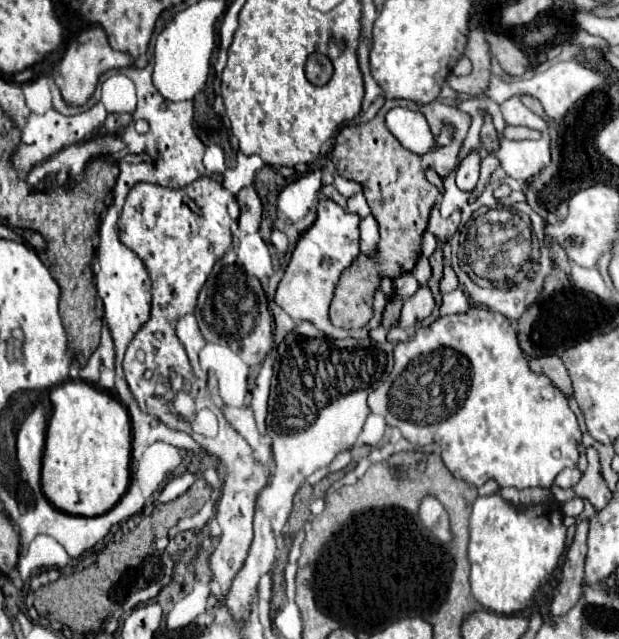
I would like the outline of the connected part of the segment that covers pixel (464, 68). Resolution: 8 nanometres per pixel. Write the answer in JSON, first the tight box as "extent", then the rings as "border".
{"extent":[453,56,473,76],"border":[[[461,56],[459,58],[459,62],[453,66],[453,74],[455,76],[467,76],[467,74],[471,74],[471,70],[473,70],[473,64],[471,64],[471,60],[467,58],[467,56]]]}

